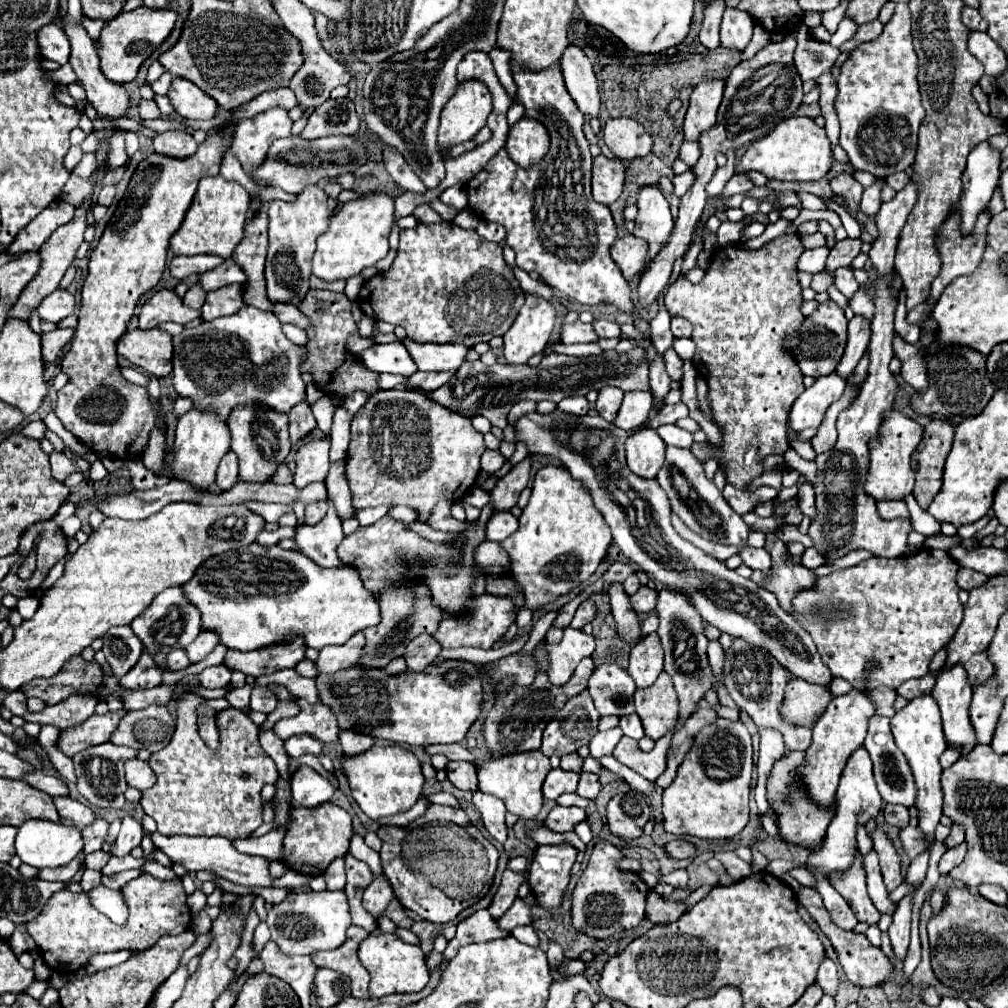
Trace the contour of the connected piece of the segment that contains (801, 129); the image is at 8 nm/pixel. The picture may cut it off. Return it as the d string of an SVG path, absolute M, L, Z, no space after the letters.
M788 117L780 121L766 137L754 141L740 163L736 165L736 173L740 171L760 171L768 179L782 181L818 181L832 167L832 151L822 127L818 127L810 117Z

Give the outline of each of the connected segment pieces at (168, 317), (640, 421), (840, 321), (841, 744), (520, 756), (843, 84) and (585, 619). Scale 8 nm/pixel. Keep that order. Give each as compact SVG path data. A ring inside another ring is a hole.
M158 289L150 299L140 305L138 323L140 329L154 329L158 323L174 321L174 323L188 323L200 317L200 311L188 309L182 305L182 299L170 289Z
M630 391L624 395L614 425L626 431L638 431L648 421L650 411L652 411L650 391Z
M834 301L822 303L814 315L808 315L804 319L804 325L798 329L798 335L794 335L786 341L786 349L790 349L794 353L794 357L798 359L800 371L804 375L812 375L818 379L818 377L830 375L834 371L834 367L838 365L838 359L842 357L842 351L846 347L846 325L848 325L848 321L844 317L844 311L838 309L838 305Z
M850 691L848 695L834 697L822 717L816 721L812 727L812 743L806 749L804 763L796 767L796 775L812 799L812 803L820 807L830 807L834 803L838 779L842 775L842 769L848 761L848 757L862 747L864 737L866 737L866 727L868 727L868 717L874 715L874 705L866 697L866 691Z
M442 745L442 747L428 747L426 753L444 753L452 761L470 761L478 769L478 781L480 789L484 793L496 795L506 803L506 809L522 819L534 819L538 811L542 809L542 783L544 777L548 775L550 761L548 757L538 749L538 751L524 751L524 753L514 753L514 755L488 755L486 759L476 759L466 747L462 745Z
M898 3L882 35L858 45L842 63L834 109L840 119L840 147L848 153L854 169L888 177L912 167L918 127L924 119L916 73L918 57L912 47L910 11L906 3Z
M586 599L586 601L582 601L580 607L576 609L576 615L574 615L574 619L572 619L572 627L580 629L580 627L584 627L586 623L590 623L594 617L596 617L596 603L594 603L592 599Z

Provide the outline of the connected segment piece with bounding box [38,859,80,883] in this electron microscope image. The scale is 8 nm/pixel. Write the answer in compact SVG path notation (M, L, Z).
M74 859L72 863L62 865L62 867L56 867L56 869L40 869L40 871L38 871L38 879L44 879L44 881L62 881L62 883L66 883L66 881L70 881L70 877L78 871L78 867L80 867L80 861Z

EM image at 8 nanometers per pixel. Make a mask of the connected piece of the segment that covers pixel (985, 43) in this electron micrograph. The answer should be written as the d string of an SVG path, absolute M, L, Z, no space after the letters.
M970 31L968 35L968 51L984 65L986 75L996 77L1006 69L1006 55L984 31Z

